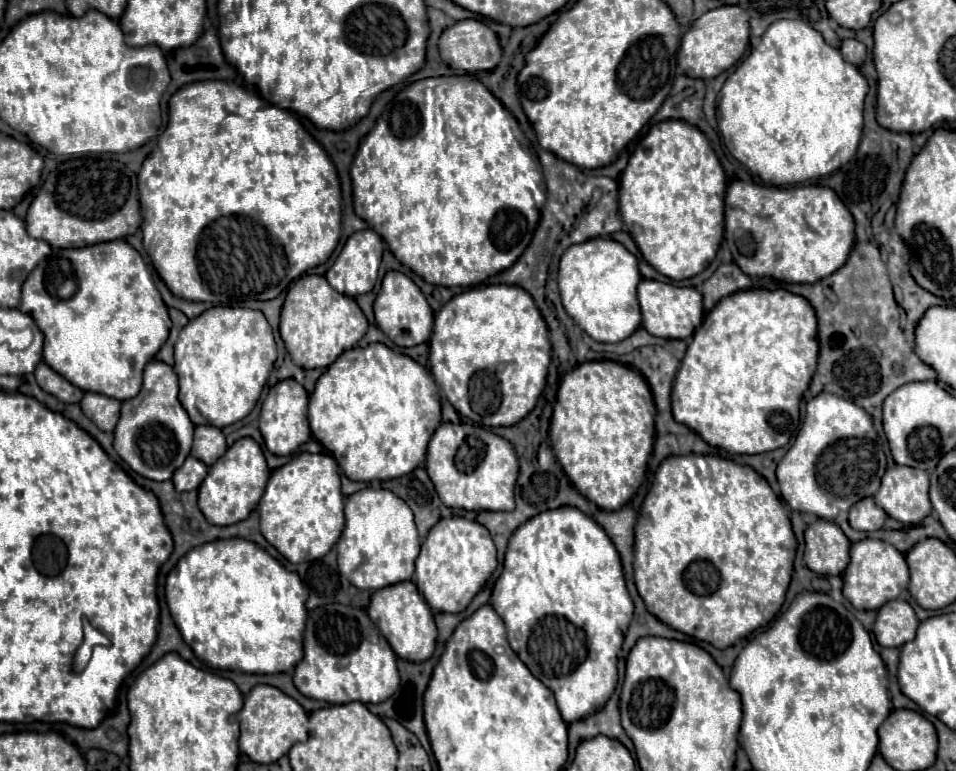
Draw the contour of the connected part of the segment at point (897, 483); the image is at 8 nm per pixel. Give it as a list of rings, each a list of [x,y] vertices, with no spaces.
[[[891,467],[881,477],[875,503],[893,519],[915,525],[931,513],[929,475],[913,467]]]

